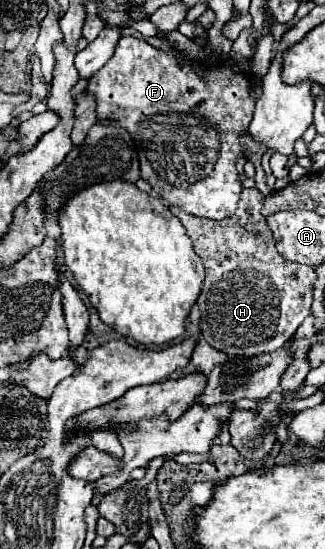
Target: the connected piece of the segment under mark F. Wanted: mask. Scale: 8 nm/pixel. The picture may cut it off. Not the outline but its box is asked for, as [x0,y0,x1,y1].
[87,36,255,220]

